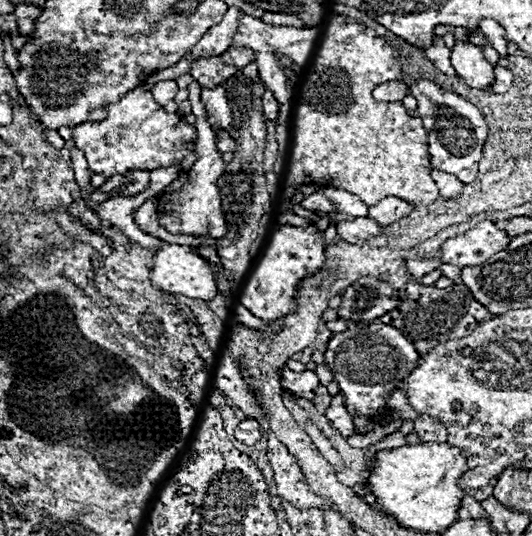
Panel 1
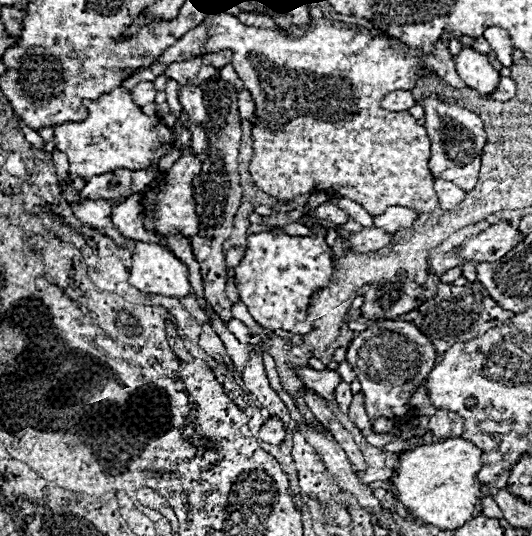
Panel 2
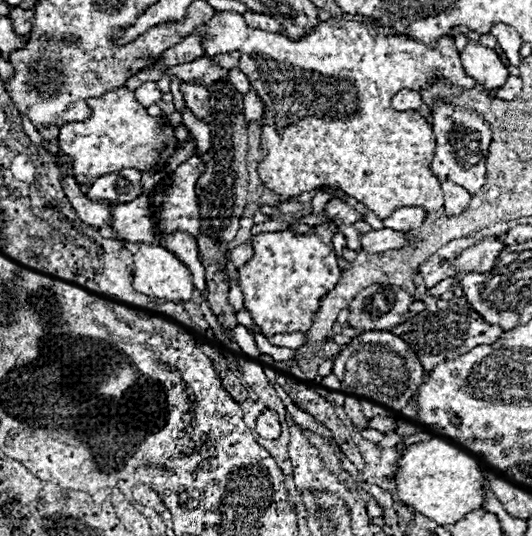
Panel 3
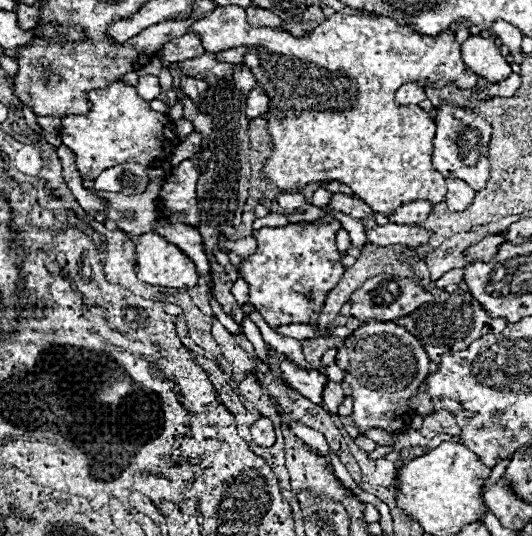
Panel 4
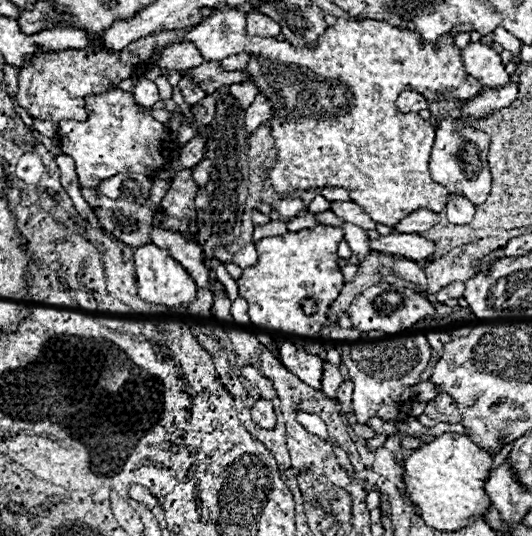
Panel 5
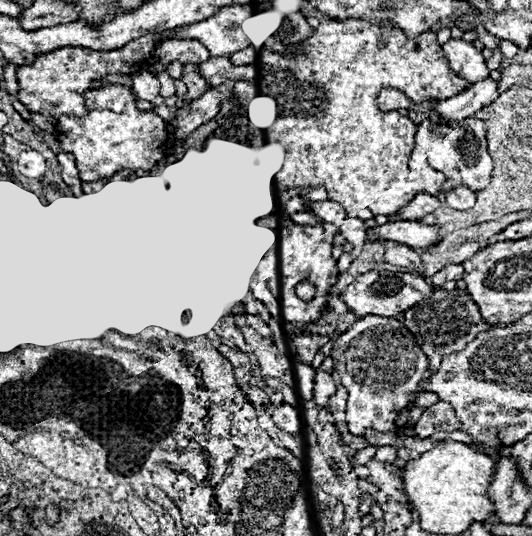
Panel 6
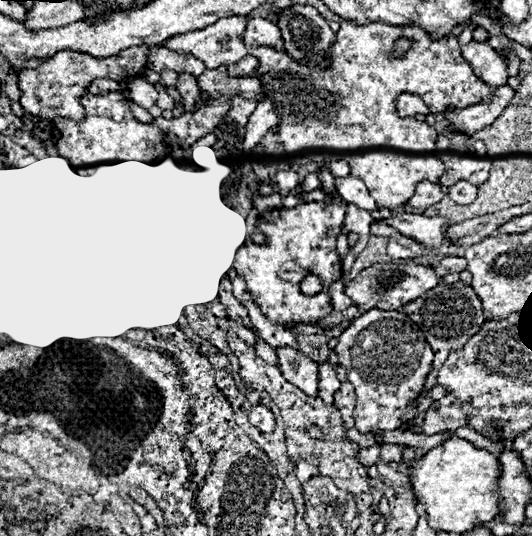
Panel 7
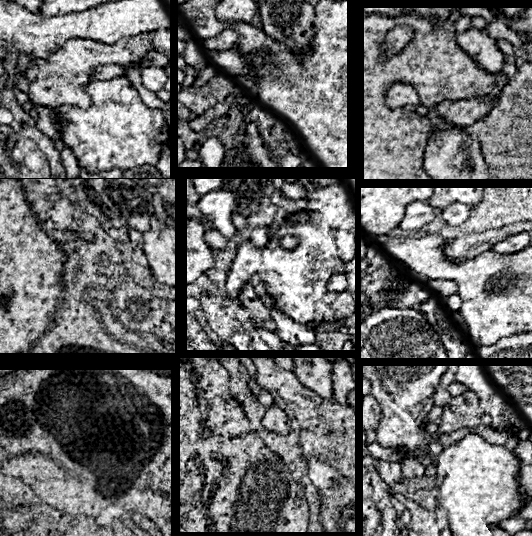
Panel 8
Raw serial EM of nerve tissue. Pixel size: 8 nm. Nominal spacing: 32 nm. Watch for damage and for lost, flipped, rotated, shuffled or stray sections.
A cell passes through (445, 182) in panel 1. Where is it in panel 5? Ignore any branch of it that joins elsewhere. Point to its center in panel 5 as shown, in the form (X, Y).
(460, 211)

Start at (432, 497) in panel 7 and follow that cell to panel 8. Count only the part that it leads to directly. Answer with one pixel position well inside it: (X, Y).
(476, 488)

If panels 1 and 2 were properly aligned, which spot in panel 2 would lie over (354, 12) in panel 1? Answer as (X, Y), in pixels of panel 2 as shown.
(364, 23)

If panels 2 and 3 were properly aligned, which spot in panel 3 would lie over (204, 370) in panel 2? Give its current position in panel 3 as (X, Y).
(201, 362)

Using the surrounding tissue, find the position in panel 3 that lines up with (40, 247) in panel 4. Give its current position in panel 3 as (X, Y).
(36, 256)

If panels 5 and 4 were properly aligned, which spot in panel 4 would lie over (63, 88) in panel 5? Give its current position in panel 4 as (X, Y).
(63, 81)

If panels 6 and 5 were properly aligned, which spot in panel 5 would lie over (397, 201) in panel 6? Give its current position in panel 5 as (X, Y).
(401, 214)

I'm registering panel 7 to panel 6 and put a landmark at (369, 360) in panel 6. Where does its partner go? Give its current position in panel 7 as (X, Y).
(374, 356)

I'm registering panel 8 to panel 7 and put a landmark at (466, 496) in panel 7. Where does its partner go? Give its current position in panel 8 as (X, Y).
(478, 493)

